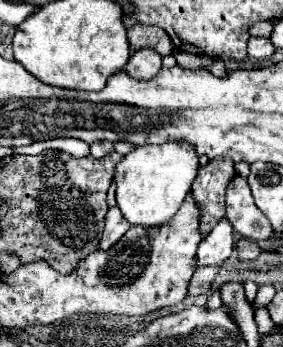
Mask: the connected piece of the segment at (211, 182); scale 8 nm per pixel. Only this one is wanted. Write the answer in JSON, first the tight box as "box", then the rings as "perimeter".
{"box":[192,158,234,236],"perimeter":[[[228,158],[210,160],[206,166],[198,170],[198,176],[192,184],[192,194],[202,210],[202,236],[208,236],[208,232],[224,218],[224,188],[228,186],[228,180],[232,180],[234,176],[234,162]]]}

